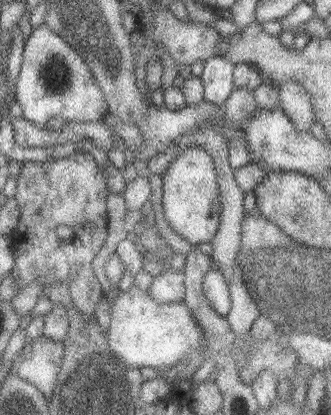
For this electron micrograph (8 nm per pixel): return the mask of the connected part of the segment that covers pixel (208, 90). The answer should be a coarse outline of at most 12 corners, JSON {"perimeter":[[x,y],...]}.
{"perimeter":[[217,54],[203,62],[202,100],[221,106],[234,89],[234,65]]}

